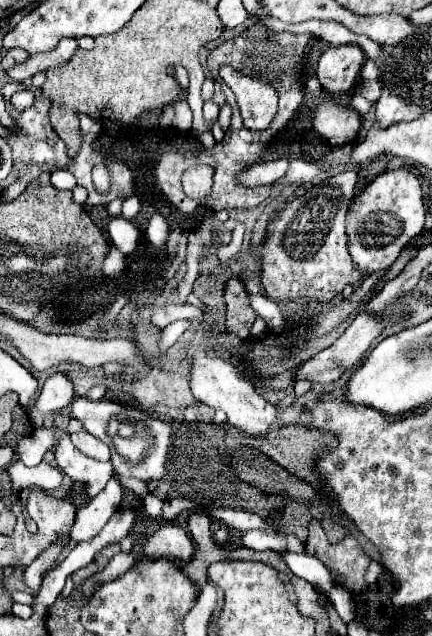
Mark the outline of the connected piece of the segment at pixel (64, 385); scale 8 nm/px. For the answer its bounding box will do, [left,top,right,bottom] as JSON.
[30,373,74,423]

